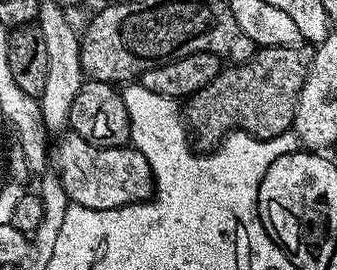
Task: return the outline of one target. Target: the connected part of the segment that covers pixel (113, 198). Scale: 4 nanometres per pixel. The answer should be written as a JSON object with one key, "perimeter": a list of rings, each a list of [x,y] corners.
{"perimeter":[[[66,132],[58,142],[58,167],[56,173],[67,199],[73,205],[93,210],[111,210],[148,202],[154,197],[154,173],[148,160],[133,145],[93,146],[78,134]]]}

